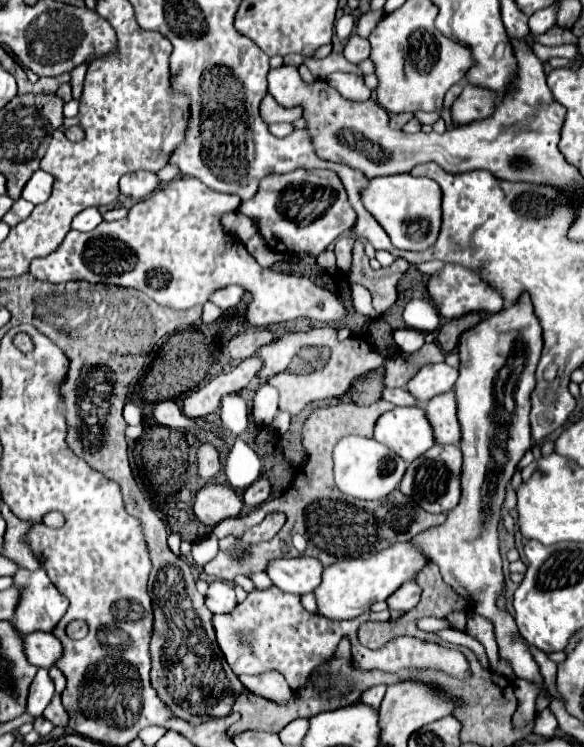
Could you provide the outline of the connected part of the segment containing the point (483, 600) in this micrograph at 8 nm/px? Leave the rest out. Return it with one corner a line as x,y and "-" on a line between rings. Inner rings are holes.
521,298
521,304
513,304
505,308
501,314
489,316
487,320
481,320
471,330
463,332
461,344
459,344
459,378
455,384
457,404
459,404
459,418
461,418
461,452
463,452
463,474
461,474
461,500
459,504
447,512
447,520
439,526
431,526
429,530
417,534
413,542
417,546
423,546
423,550
431,556
431,560
439,566
443,582
449,584
461,598
465,598
471,606
471,612
487,618
495,626
495,640
499,646
499,660
507,662
515,676
521,678
537,678
539,684
543,684
539,666
531,656
531,650
525,642
517,640
517,624
513,614
507,608
499,608
497,600
501,594
497,592
497,586
493,588
493,580
503,576
503,560
499,554
499,520
505,504
505,490
515,474
515,466
525,456
525,452
533,446
531,442
531,430
529,430
529,410
531,402
529,396
535,388
535,368
541,356
541,326
537,322
537,316
533,314
533,306
529,306
529,298

